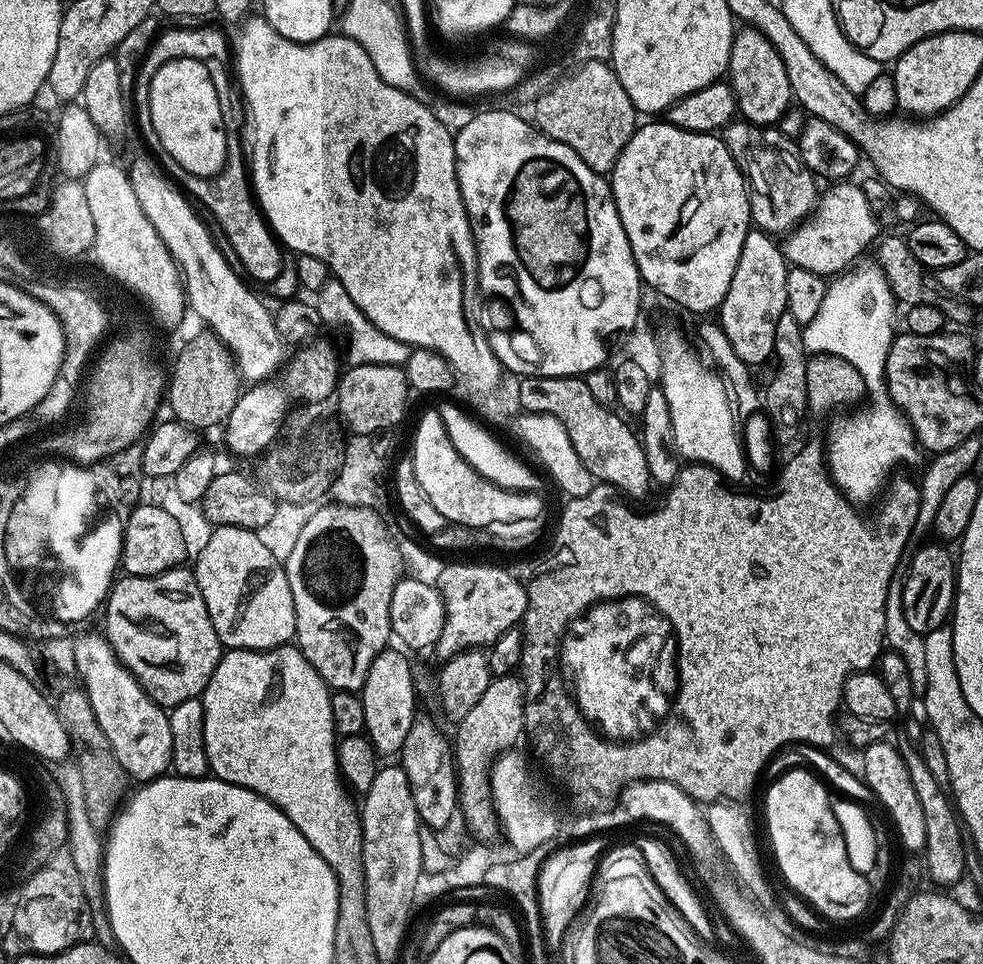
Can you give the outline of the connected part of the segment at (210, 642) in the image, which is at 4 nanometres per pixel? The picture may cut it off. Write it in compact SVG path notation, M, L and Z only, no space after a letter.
M191 567L171 568L157 576L121 575L106 597L103 612L102 630L108 638L108 644L115 650L120 663L132 671L136 681L154 703L170 710L178 706L178 702L203 697L204 687L210 682L210 674L214 674L220 661L222 645L218 634L214 634L214 622L210 622L210 614L206 614L206 602L202 602L202 590L198 590L196 573Z

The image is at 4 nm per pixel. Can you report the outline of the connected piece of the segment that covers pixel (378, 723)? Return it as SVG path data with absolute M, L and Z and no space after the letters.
M395 647L385 648L383 652L378 654L378 658L374 658L374 662L370 662L366 682L358 693L362 702L362 710L366 710L364 732L371 740L373 748L380 754L384 754L384 752L399 753L400 748L406 742L406 736L410 734L410 726L418 718L418 712L416 712L416 680L412 677L412 664L403 656L405 653L399 647L396 647L397 649Z

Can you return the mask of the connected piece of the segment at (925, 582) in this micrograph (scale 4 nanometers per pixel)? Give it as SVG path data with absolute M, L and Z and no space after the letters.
M924 542L915 549L912 561L908 564L908 577L904 580L904 593L900 604L904 607L904 620L908 628L917 634L935 632L945 627L956 598L957 561L940 542Z

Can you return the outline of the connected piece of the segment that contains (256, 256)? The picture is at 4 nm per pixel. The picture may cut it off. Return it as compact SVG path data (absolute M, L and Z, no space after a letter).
M210 59L205 61L207 73L210 74L214 88L218 93L218 104L221 107L224 129L227 132L227 162L217 177L199 177L183 170L173 157L164 149L157 151L161 169L175 182L183 186L183 189L193 198L198 198L205 208L220 219L220 228L224 231L226 239L232 243L238 259L244 263L243 271L253 276L256 280L270 282L278 278L280 265L282 263L281 245L278 243L273 231L264 218L255 200L251 181L248 177L248 166L246 158L242 156L242 144L240 142L239 130L242 120L246 118L246 106L243 95L233 80L229 65L224 60Z

